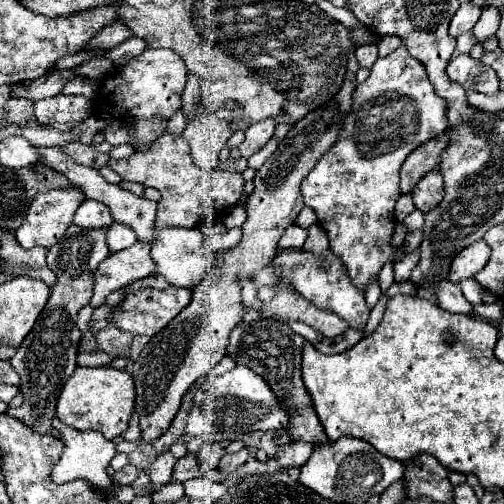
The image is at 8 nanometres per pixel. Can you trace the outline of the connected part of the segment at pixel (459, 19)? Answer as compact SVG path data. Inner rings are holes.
M463 3L459 7L459 11L453 15L451 19L451 25L449 25L449 35L453 37L459 37L463 33L469 33L473 29L473 25L477 23L481 15L481 7L475 7L471 3Z

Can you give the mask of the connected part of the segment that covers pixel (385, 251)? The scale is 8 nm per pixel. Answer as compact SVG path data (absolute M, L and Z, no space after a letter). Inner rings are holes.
M405 45L395 49L391 55L377 59L371 67L371 75L367 81L359 83L353 91L353 107L351 113L345 117L345 125L339 129L337 141L333 147L319 159L319 163L311 169L305 177L301 191L305 205L309 205L319 219L319 225L329 237L331 251L341 255L349 277L361 287L363 291L379 279L379 273L385 263L397 261L403 255L403 245L391 245L393 227L395 227L395 201L399 199L399 183L397 183L397 169L403 165L405 157L419 147L421 143L439 137L449 127L445 117L445 101L435 95L435 89L427 77L425 65L413 59Z

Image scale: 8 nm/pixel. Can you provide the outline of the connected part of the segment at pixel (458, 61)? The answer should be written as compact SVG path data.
M459 55L451 59L451 63L447 65L447 75L451 81L471 91L479 91L485 95L495 95L499 91L497 73L469 55Z

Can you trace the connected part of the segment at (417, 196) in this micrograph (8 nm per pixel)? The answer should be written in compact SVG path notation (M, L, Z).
M431 171L427 173L413 189L413 203L419 211L431 211L433 207L437 207L437 203L441 201L441 187L443 187L443 179L439 171Z

